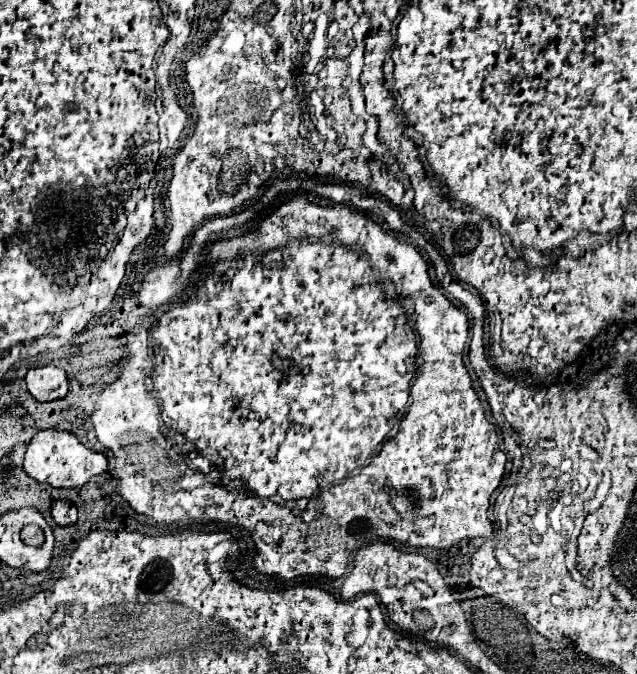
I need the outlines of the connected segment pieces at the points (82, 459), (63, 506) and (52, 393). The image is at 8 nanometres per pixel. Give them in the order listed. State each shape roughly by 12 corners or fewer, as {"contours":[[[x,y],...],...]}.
{"contours":[[[37,432],[23,470],[53,488],[105,472],[107,456],[73,434]],[[55,500],[51,516],[61,526],[77,522],[77,508],[69,500]],[[57,366],[31,368],[27,390],[39,402],[65,398],[69,382]]]}

